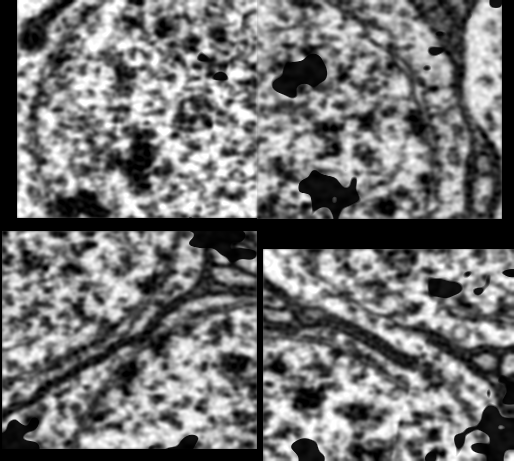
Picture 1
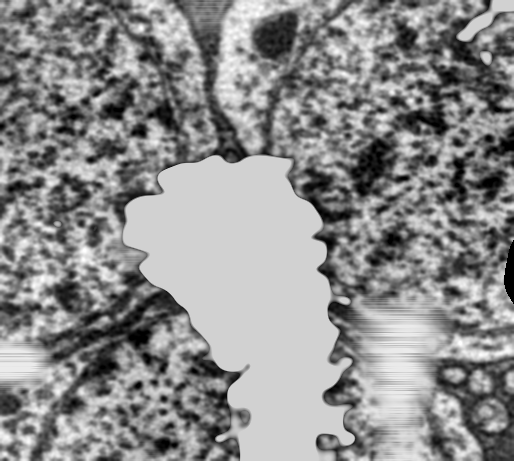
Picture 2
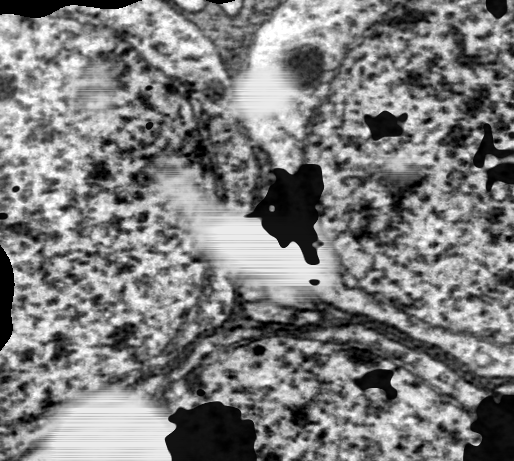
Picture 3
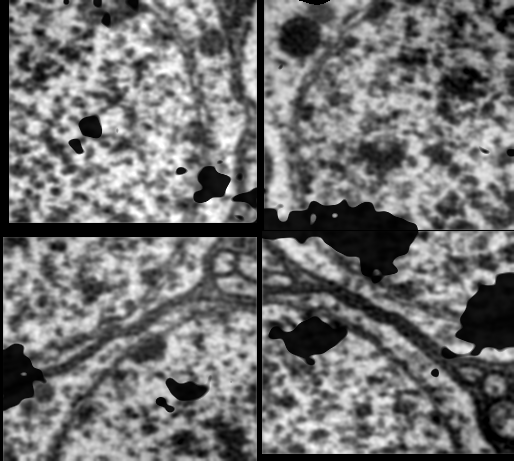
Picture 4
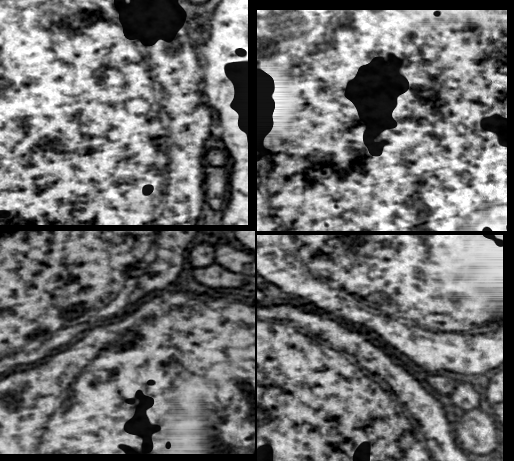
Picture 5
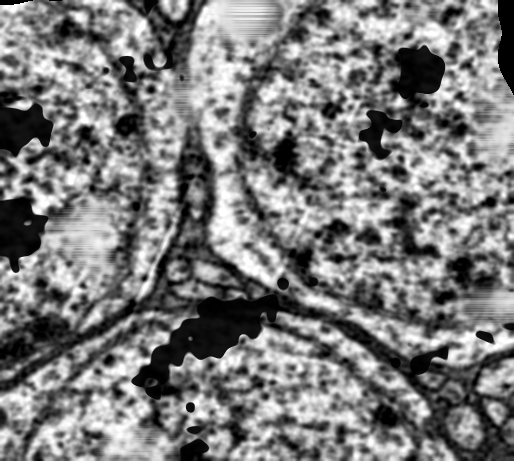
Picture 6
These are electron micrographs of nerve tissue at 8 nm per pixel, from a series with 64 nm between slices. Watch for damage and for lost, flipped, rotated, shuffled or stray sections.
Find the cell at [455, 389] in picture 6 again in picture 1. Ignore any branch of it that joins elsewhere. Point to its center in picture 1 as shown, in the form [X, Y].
[513, 364]

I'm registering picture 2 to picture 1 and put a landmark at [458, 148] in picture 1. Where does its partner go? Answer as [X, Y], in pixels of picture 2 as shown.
[207, 144]

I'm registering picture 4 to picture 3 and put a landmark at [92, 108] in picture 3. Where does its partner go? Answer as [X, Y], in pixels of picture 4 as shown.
[87, 49]

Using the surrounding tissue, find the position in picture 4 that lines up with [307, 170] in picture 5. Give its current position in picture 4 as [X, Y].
[340, 159]

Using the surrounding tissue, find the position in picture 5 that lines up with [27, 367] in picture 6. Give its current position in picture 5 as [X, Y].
[48, 351]

